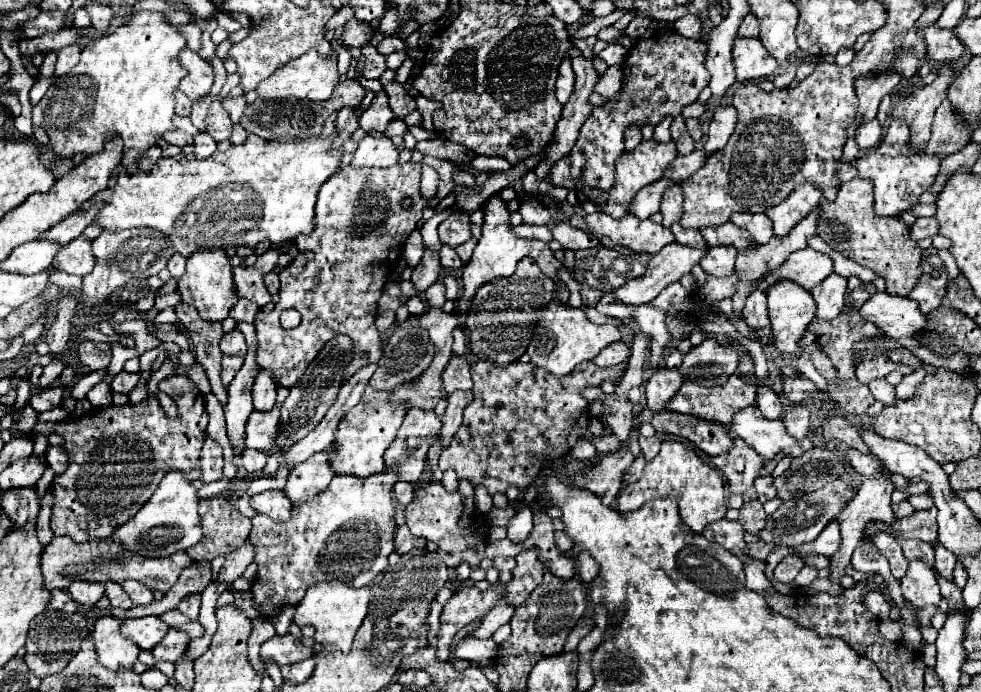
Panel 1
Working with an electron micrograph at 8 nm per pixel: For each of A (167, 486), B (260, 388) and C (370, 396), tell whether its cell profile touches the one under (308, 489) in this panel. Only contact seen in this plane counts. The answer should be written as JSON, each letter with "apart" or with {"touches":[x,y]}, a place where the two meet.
{"A":"apart","B":"apart","C":{"touches":[329,464]}}

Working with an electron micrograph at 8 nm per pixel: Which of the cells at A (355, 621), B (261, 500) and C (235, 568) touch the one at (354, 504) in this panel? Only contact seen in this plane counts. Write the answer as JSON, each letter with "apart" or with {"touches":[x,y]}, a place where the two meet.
{"A":{"touches":[330,581]},"B":{"touches":[273,519]},"C":{"touches":[252,549]}}

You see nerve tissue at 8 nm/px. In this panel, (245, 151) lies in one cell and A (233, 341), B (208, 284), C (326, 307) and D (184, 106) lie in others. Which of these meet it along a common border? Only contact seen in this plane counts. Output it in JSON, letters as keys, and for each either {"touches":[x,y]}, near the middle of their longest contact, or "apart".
{"A":"apart","B":{"touches":[208,248]},"C":{"touches":[315,205]},"D":"apart"}

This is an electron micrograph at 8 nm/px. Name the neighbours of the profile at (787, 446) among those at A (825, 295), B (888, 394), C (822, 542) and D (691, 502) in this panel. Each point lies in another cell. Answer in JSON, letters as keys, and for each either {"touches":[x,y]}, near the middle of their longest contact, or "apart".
{"A":"apart","B":"apart","C":"apart","D":"apart"}

